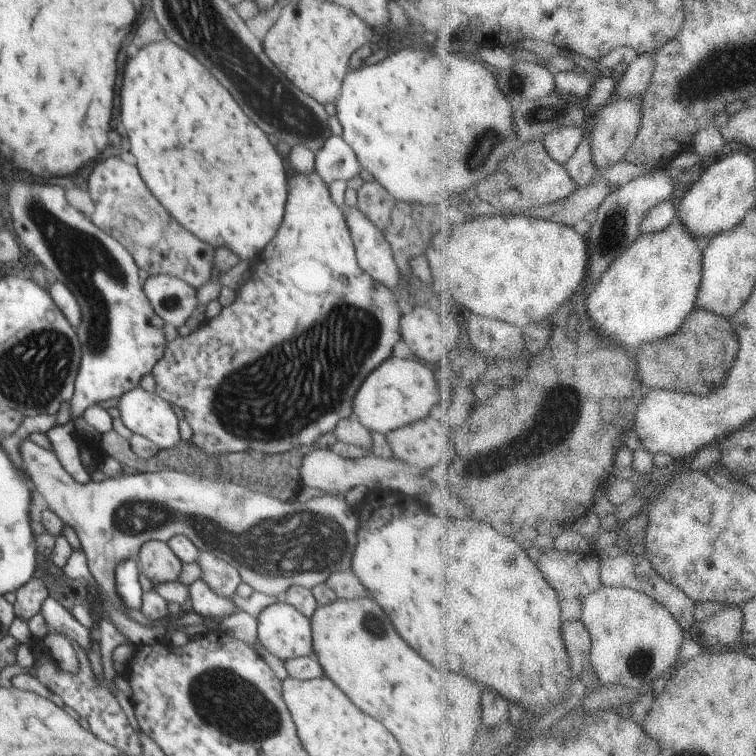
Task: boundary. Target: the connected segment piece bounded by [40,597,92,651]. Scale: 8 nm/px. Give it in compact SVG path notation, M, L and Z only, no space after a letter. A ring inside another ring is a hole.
M48 597L42 602L40 614L44 618L48 634L62 634L70 642L74 640L80 645L80 650L85 651L92 646L90 631L82 626L73 616L54 598Z

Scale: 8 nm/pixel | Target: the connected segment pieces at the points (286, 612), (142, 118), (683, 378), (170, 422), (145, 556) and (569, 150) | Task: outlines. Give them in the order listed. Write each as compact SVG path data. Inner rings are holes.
M283 600L262 610L257 618L257 637L257 642L283 661L313 656L310 619Z
M168 38L144 46L124 68L120 118L140 176L156 200L200 240L214 248L226 246L240 261L244 258L254 261L276 236L284 218L289 193L285 165L268 136L242 112L230 92L204 66Z
M696 310L676 336L660 342L644 344L637 357L638 376L650 390L671 390L708 396L726 384L740 352L740 340L736 340L733 321L710 310Z
M138 386L120 397L117 408L128 430L148 438L160 449L172 448L180 442L178 416L158 394Z
M151 540L139 552L139 571L152 582L153 586L164 582L176 582L183 563L176 558L167 542Z
M561 126L553 130L545 139L545 143L550 156L560 162L562 166L566 166L576 152L582 142L584 142L584 132L582 128L577 126Z

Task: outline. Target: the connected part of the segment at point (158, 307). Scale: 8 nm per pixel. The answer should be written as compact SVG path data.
M149 276L144 282L143 290L154 312L165 324L171 324L174 328L186 324L199 304L197 289L174 276Z

